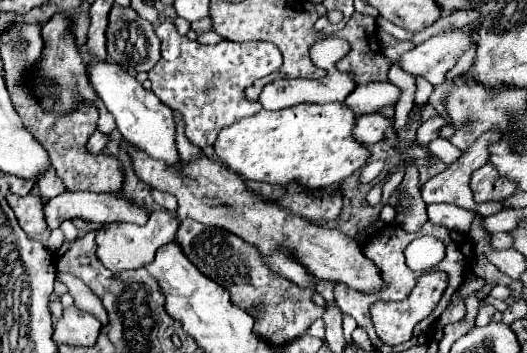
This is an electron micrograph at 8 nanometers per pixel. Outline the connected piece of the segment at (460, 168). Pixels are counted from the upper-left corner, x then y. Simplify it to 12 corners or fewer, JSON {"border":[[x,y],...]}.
{"border":[[498,133],[482,135],[454,165],[420,187],[422,201],[452,203],[484,217],[502,203],[476,205],[472,173],[488,161]]}

